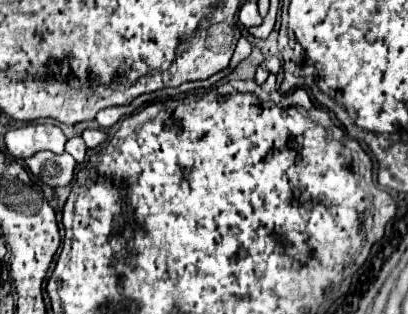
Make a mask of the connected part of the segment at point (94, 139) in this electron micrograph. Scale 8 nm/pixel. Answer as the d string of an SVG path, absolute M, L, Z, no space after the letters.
M85 130L81 134L81 138L85 140L87 148L95 148L95 146L99 146L99 144L103 144L107 140L107 134L103 130Z

